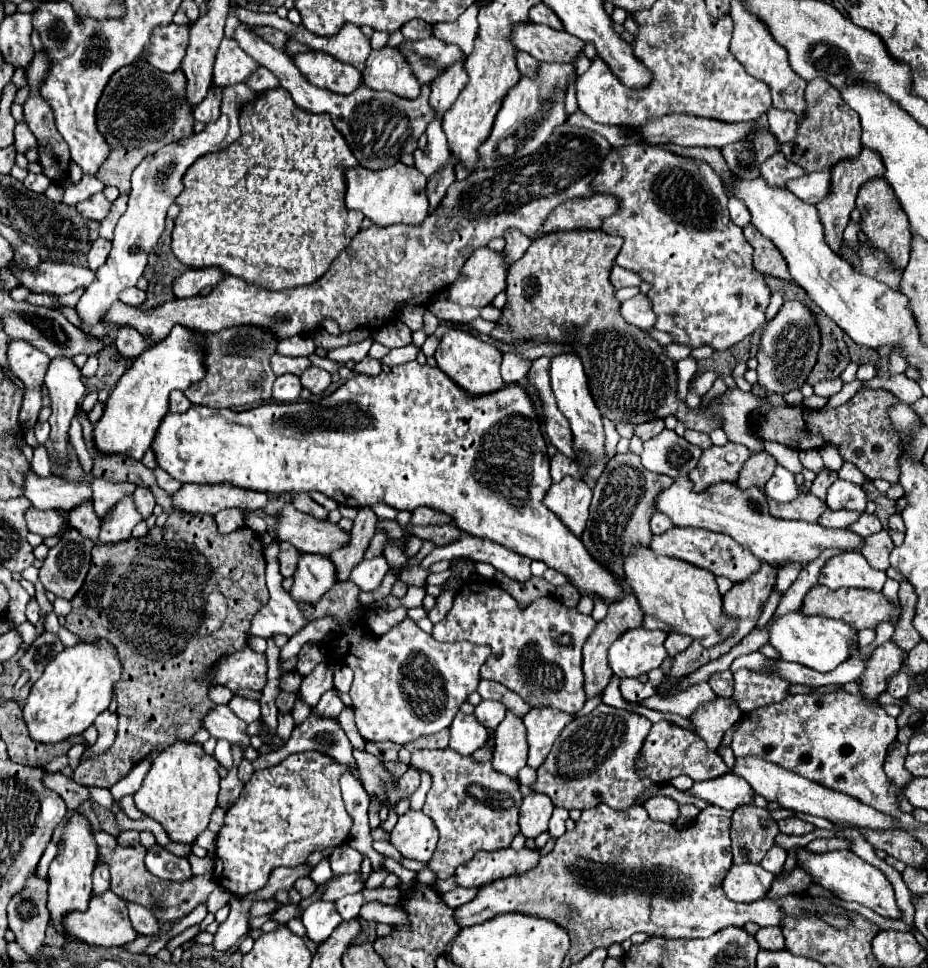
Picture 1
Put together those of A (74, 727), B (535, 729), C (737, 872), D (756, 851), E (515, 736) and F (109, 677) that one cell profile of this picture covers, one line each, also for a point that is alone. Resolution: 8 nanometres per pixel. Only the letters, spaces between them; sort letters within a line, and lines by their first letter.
A F
B
C
D
E

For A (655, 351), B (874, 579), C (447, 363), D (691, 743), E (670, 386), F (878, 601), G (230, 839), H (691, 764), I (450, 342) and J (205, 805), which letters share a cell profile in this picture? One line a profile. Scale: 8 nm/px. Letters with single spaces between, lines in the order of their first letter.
A E
B
C I
D H
F
G
J

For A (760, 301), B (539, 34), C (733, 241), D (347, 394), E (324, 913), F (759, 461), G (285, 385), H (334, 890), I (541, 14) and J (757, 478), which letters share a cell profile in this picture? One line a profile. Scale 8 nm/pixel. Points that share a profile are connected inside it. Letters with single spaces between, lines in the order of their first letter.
A C
B
D
E
F J
G
H
I

